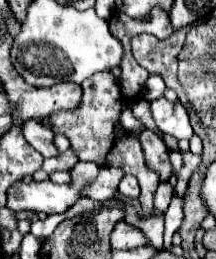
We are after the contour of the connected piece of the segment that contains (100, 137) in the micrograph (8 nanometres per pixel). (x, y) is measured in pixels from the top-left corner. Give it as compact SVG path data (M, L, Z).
M101 71L99 75L93 75L91 79L83 81L83 101L75 111L55 113L47 119L47 123L51 125L51 129L55 133L67 135L67 139L71 141L71 149L77 153L79 161L93 161L99 167L121 165L125 169L125 173L135 175L139 179L139 185L141 185L141 199L139 201L141 201L143 209L139 213L139 219L147 219L153 215L153 195L155 195L155 189L159 185L159 177L155 171L147 169L139 139L121 127L119 115L121 115L119 85L109 71Z

